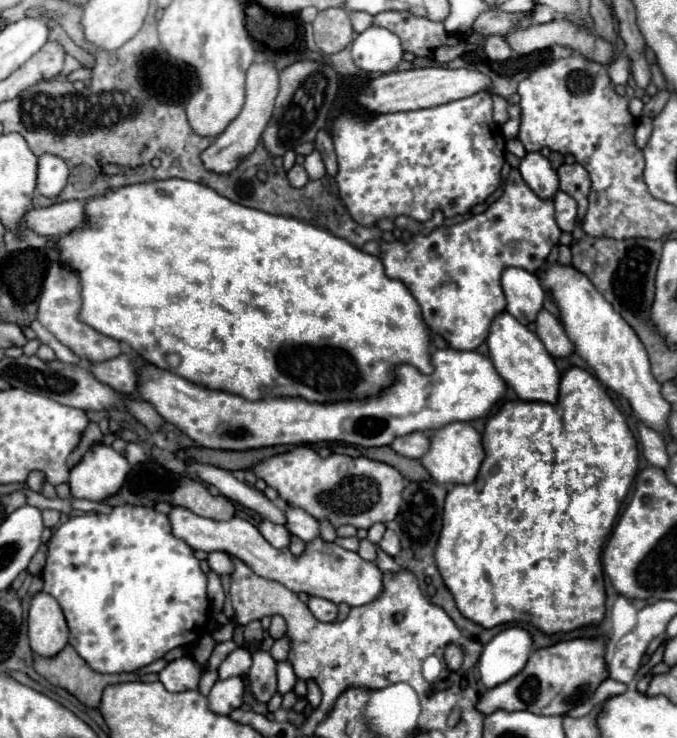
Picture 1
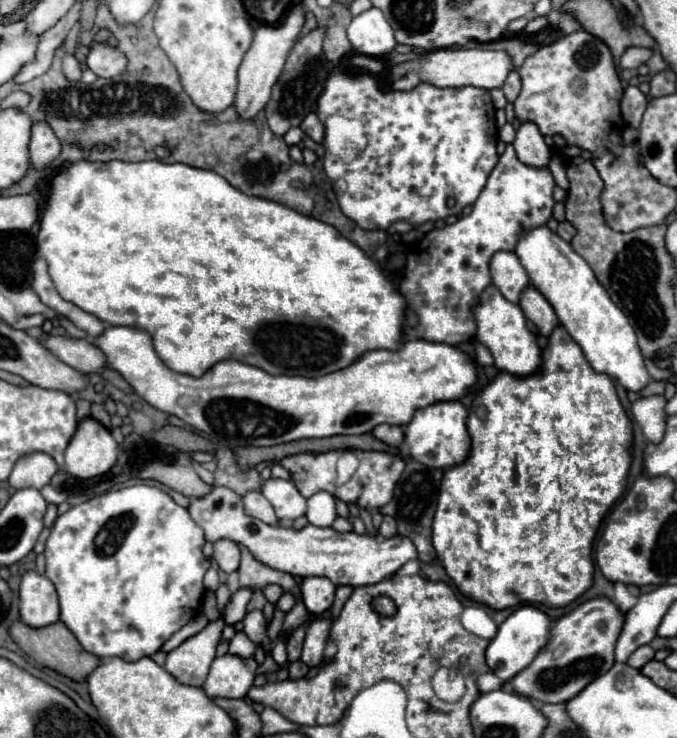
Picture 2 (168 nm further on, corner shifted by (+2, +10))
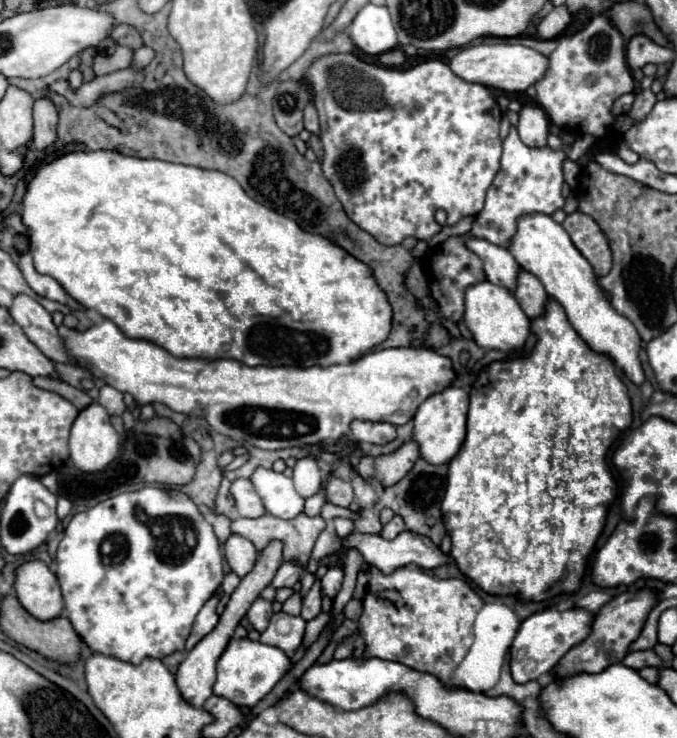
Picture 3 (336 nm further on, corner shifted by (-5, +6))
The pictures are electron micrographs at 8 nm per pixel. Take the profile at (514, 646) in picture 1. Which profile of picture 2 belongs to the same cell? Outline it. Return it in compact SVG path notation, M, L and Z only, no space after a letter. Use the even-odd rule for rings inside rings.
M522 606L518 610L514 610L500 626L496 636L490 640L488 648L486 648L486 664L488 668L502 680L508 682L512 676L516 676L522 668L526 668L534 656L546 646L548 642L548 632L550 632L550 618L534 608L534 606Z

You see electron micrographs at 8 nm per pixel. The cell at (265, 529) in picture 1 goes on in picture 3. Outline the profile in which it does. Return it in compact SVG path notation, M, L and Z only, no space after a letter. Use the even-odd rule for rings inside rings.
M237 478L231 482L231 488L229 488L233 500L235 500L235 508L237 508L237 514L239 516L245 516L245 518L259 518L265 514L263 510L263 502L261 498L255 494L251 482L247 478Z

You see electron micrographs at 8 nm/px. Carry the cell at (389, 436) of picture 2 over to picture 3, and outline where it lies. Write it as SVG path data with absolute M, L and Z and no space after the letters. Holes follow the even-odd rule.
M355 420L351 422L349 430L351 438L355 442L369 442L369 444L387 444L395 440L395 426L387 422L363 422Z

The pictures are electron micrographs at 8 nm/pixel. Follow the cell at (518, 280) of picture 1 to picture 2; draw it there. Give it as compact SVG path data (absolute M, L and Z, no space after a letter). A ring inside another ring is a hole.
M496 252L490 260L490 274L494 286L514 304L520 302L520 294L530 286L530 278L514 252Z

